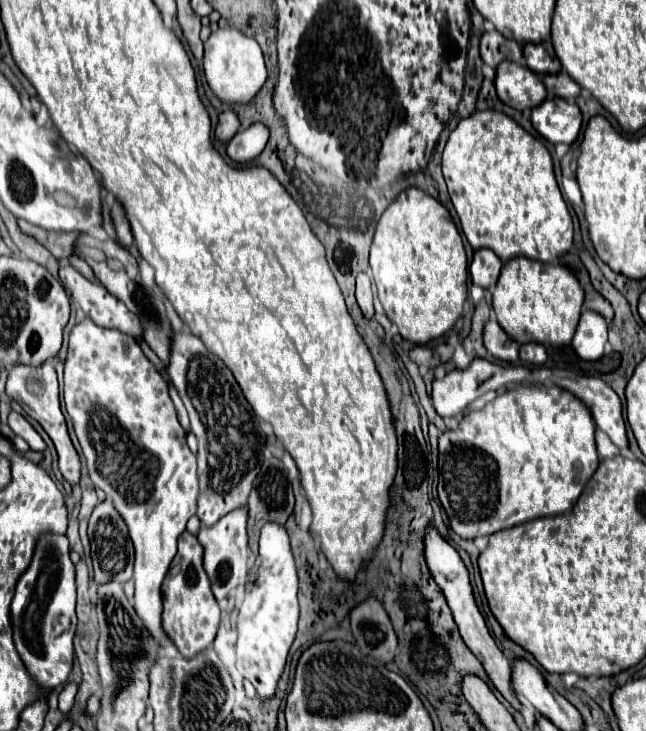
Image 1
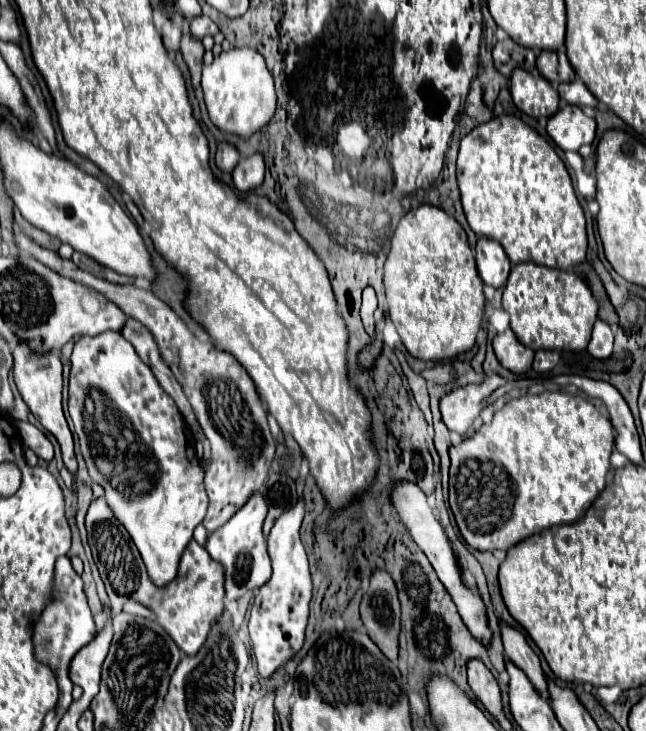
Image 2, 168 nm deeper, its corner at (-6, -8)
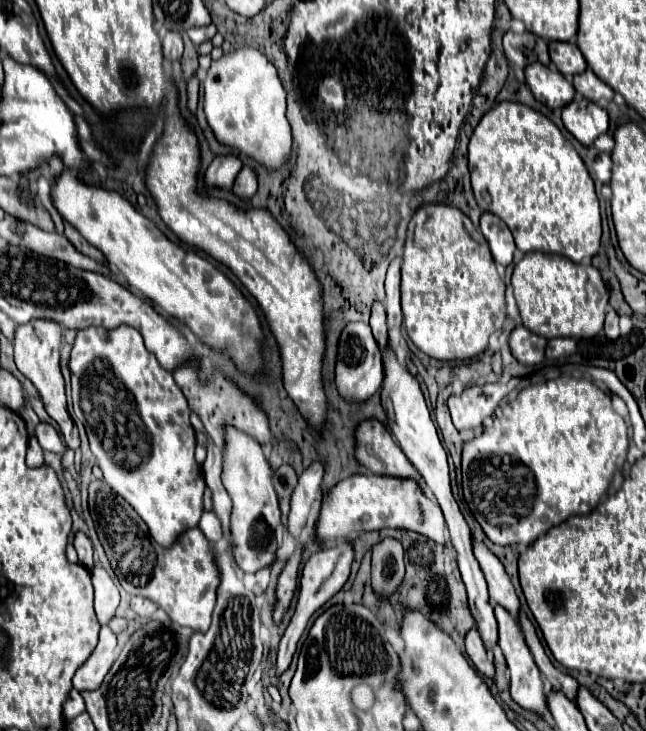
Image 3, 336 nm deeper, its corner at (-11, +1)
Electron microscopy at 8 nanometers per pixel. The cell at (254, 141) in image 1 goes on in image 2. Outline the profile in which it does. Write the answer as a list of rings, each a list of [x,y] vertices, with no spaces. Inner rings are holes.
[[[261,154],[241,158],[233,170],[233,184],[239,192],[251,192],[263,182],[263,172],[265,172],[265,164]]]

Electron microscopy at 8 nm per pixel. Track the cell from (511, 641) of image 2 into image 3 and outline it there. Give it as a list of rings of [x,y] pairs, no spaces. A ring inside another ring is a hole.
[[[474,541],[474,555],[476,555],[476,559],[478,559],[478,563],[480,563],[482,571],[484,571],[484,577],[488,581],[490,599],[496,605],[508,609],[508,613],[516,621],[520,621],[520,617],[518,617],[518,613],[520,613],[518,595],[516,595],[516,591],[514,591],[514,587],[510,583],[510,577],[506,575],[504,567],[502,567],[502,563],[498,561],[498,557],[494,553],[490,553],[484,543],[478,543],[478,541]]]

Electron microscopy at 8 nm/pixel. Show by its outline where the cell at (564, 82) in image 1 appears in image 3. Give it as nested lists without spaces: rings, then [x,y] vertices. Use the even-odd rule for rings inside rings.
[[[586,69],[584,73],[574,75],[574,77],[572,77],[572,85],[574,85],[576,93],[580,93],[582,97],[594,101],[594,103],[600,105],[600,107],[606,107],[606,105],[612,101],[612,97],[614,97],[614,91],[612,91],[606,83],[602,83],[602,81],[592,73],[592,69]]]

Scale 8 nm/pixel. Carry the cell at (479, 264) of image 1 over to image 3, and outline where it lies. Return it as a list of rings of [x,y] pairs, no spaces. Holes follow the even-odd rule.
[[[482,213],[480,231],[490,245],[494,261],[504,267],[510,265],[514,261],[516,245],[514,245],[514,237],[512,237],[510,229],[504,225],[504,221],[492,213]]]

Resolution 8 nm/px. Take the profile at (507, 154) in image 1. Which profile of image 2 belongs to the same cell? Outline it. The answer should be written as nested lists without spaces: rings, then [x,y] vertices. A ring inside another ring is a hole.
[[[503,114],[473,128],[461,140],[457,158],[457,180],[463,210],[473,232],[477,236],[489,236],[501,242],[513,264],[535,262],[549,268],[567,270],[585,260],[587,256],[585,212],[573,190],[571,176],[559,154],[553,150],[553,146],[543,136],[539,136],[531,126],[527,126],[521,118]]]

